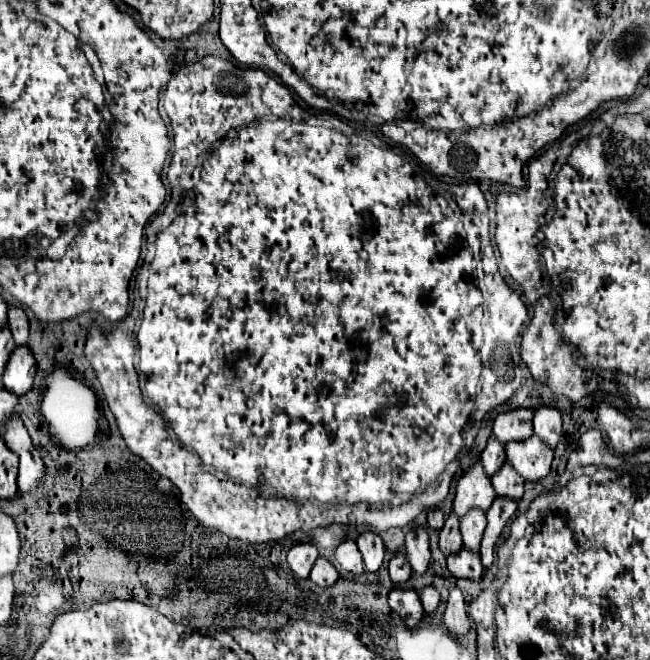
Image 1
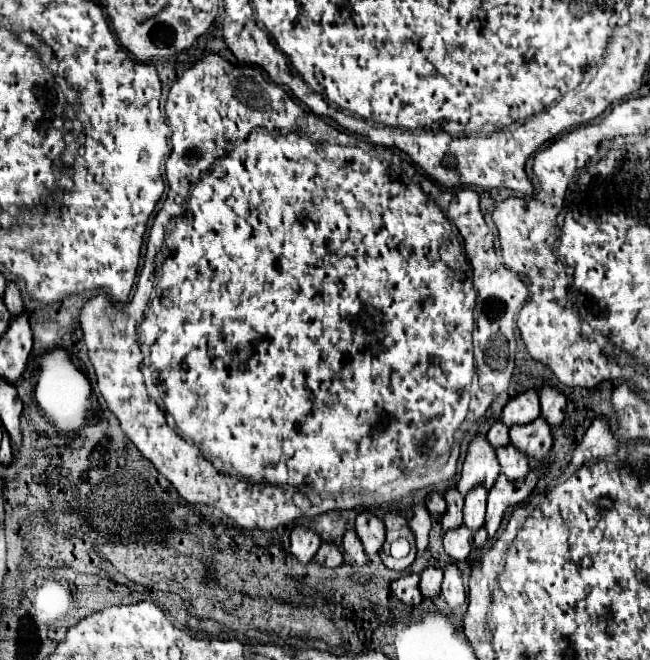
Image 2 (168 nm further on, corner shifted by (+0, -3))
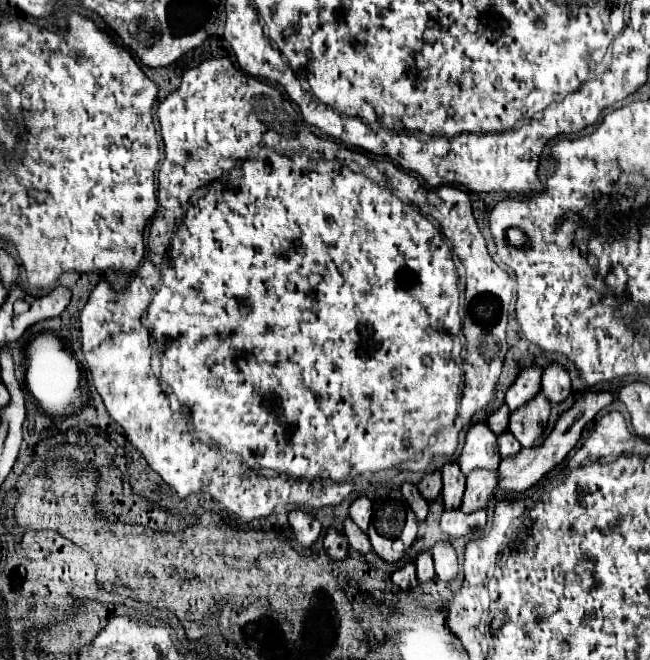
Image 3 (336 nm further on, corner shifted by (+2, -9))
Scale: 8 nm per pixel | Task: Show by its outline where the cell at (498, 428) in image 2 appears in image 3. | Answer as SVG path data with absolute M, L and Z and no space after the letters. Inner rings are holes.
M501 404L489 418L487 418L487 424L489 428L495 432L495 434L501 434L507 430L507 422L509 422L509 408L507 404Z

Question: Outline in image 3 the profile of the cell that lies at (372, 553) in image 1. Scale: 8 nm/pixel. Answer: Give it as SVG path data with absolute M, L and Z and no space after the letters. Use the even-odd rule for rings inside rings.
M359 496L359 498L351 504L349 512L351 512L353 522L355 522L361 530L367 530L369 520L371 520L371 514L373 514L373 504L371 504L371 500L369 500L367 496Z

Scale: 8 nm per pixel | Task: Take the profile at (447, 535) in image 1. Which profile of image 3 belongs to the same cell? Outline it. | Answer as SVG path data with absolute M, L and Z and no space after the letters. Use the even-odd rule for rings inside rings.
M457 462L445 464L441 468L441 474L443 474L441 496L443 496L445 508L459 508L463 492L465 492L465 476L463 476L459 464Z

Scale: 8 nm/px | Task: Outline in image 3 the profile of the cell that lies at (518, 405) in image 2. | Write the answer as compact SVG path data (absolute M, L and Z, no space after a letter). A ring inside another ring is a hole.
M529 366L519 372L517 380L513 382L513 386L505 394L505 402L509 404L511 410L529 402L541 390L541 376L543 376L541 366Z

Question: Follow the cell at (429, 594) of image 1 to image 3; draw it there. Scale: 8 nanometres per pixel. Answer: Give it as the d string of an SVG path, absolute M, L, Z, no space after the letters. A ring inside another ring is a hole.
M419 552L417 560L415 560L415 566L417 566L417 578L419 578L419 582L427 582L427 580L431 580L435 576L431 552Z

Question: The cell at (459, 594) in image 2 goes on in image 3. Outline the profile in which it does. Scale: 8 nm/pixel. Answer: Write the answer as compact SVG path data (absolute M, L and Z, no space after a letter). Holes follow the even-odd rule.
M439 540L433 546L433 558L435 558L435 574L439 580L453 580L457 576L457 554L449 540Z

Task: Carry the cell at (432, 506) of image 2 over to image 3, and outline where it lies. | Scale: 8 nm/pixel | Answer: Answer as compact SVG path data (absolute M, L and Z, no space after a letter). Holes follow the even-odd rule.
M439 472L425 474L417 486L419 486L419 492L423 494L423 498L433 502L441 492L441 474Z

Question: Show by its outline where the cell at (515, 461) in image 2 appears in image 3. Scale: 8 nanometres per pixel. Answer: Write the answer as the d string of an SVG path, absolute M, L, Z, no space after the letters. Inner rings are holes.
M503 432L503 436L497 436L497 442L499 442L501 458L513 456L513 454L517 454L521 450L521 444L515 440L515 436L511 436L511 432Z

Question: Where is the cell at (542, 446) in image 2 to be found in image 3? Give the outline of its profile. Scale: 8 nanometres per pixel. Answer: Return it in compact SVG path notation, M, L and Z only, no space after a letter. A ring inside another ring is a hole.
M539 392L535 398L523 404L523 408L511 412L509 430L521 442L521 446L531 448L537 444L547 426L549 408L549 400L543 396L543 392Z

